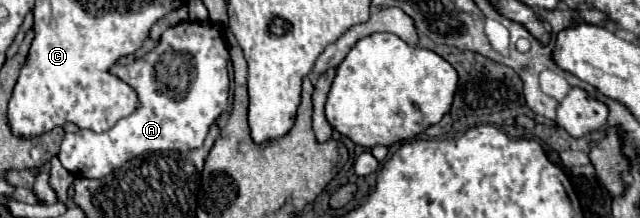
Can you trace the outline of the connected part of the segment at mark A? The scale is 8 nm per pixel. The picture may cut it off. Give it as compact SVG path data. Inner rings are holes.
M183 21L175 27L165 29L153 51L135 59L129 65L115 63L111 67L111 73L115 77L119 77L123 83L131 85L137 91L139 107L131 115L119 119L115 127L105 133L93 133L85 129L77 133L65 133L61 151L57 155L61 165L75 177L101 179L111 171L119 169L127 159L133 159L135 155L141 155L145 151L189 151L201 147L209 127L219 119L223 109L229 107L229 61L229 47L223 37L221 23ZM179 57L185 57L185 61L189 61L191 65L191 79L183 97L175 95L171 65L169 73L167 65L161 67L161 61L169 63Z

